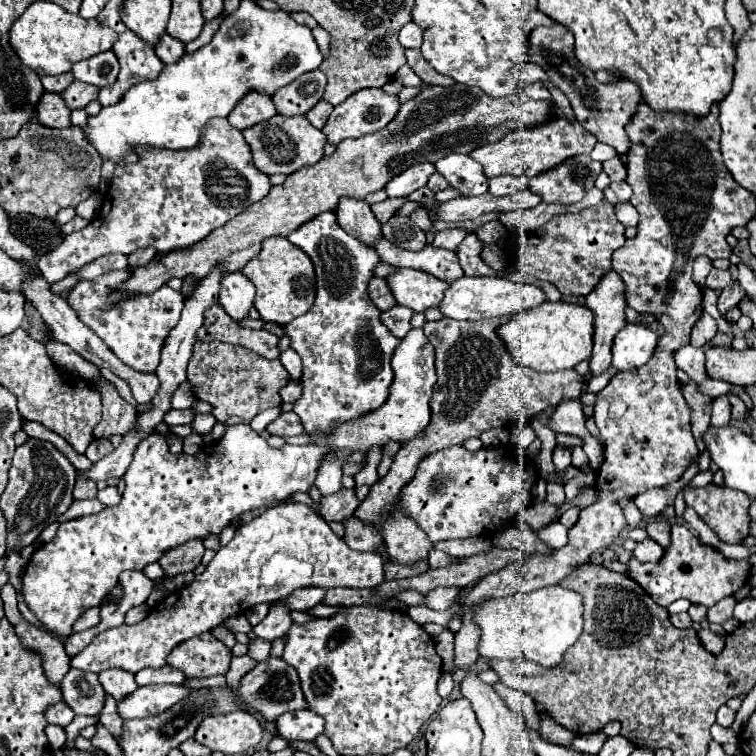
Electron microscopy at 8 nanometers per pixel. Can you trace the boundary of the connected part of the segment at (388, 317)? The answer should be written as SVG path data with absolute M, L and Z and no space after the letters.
M394 306L392 310L388 312L382 312L382 322L388 326L388 330L396 336L396 338L404 338L410 330L412 330L412 324L410 324L410 318L412 318L412 310L408 310L406 306Z

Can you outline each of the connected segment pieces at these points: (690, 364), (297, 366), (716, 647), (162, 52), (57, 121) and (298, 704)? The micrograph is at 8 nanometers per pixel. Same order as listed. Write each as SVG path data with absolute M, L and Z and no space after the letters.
M684 346L674 354L676 366L680 370L684 370L696 384L702 384L704 380L708 380L708 374L704 370L704 352L702 348L694 348L694 346Z
M288 348L286 352L280 354L280 362L282 362L284 368L290 372L291 380L300 380L302 376L302 360L300 360L300 356L298 356L292 348Z
M702 628L702 630L698 632L698 638L700 638L702 646L704 646L708 652L712 652L712 654L718 654L718 652L724 648L724 636L720 636L720 634L716 634L716 632L710 632L708 628Z
M164 32L164 34L160 36L160 40L158 40L158 44L154 46L154 50L156 50L158 58L160 58L164 64L172 64L172 62L178 62L178 60L182 58L182 54L184 54L184 44Z
M46 92L38 104L38 122L48 128L68 128L70 122L70 110L64 106L64 100L60 94Z
M268 658L266 662L260 662L254 670L250 670L242 678L242 686L238 692L246 700L248 706L260 710L264 714L264 718L270 722L276 720L284 712L308 708L308 702L300 690L300 680L298 680L296 670L292 666L288 666L282 658Z

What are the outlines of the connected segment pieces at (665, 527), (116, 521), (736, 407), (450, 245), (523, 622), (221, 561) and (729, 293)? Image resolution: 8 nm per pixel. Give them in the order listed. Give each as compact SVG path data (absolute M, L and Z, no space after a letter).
M652 520L652 522L648 522L646 532L662 548L668 546L668 534L670 534L670 522L668 520Z
M250 424L228 426L224 436L211 445L203 446L196 454L172 454L168 450L166 438L162 434L152 434L140 442L136 458L124 474L126 490L122 502L112 508L104 508L100 514L76 518L60 524L54 540L42 544L30 558L28 568L22 576L22 594L28 608L34 616L46 626L48 632L68 638L72 634L72 624L94 606L102 606L104 598L118 584L118 576L124 570L144 570L148 564L158 562L162 554L172 548L178 548L194 538L208 538L210 534L220 536L230 522L258 508L270 508L276 502L288 502L296 492L308 492L314 486L318 468L324 458L332 454L340 460L348 460L352 450L334 450L330 452L324 446L290 446L276 450L270 448L260 434L256 434Z
M728 396L728 398L732 398L732 420L744 420L746 418L746 406L744 406L744 402L738 398L738 396Z
M440 230L432 236L432 246L438 246L438 248L446 248L446 250L456 250L460 246L460 242L464 240L468 232L466 230Z
M560 584L532 592L514 592L504 598L486 598L472 612L474 624L482 630L478 652L490 660L526 658L544 668L558 666L560 658L582 632L580 594L562 588Z
M278 504L240 526L234 540L220 548L206 570L188 588L164 598L142 622L134 626L122 624L98 634L90 646L72 658L72 668L96 674L108 668L120 668L132 674L142 668L162 668L174 646L216 628L226 618L242 614L260 602L276 602L304 586L374 588L384 580L380 554L352 550L330 530L324 518L306 504Z
M738 282L726 286L726 288L720 292L720 298L718 298L718 310L720 310L720 314L724 316L732 306L738 306L738 302L740 302L744 296L746 296L746 290L744 290Z

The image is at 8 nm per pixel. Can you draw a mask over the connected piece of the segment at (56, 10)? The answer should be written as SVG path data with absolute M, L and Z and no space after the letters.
M34 2L10 30L10 42L16 54L40 76L70 72L76 62L110 50L116 38L118 34L112 28L98 20L84 20L80 14L70 14L54 2Z

